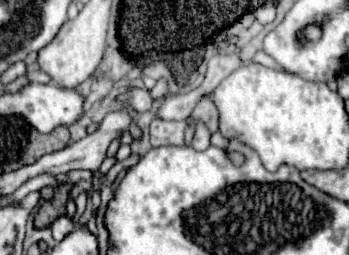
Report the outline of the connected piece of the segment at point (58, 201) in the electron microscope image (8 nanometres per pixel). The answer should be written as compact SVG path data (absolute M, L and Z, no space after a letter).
M60 182L56 188L54 188L54 196L46 202L42 202L36 218L34 218L34 224L36 228L44 228L44 226L50 226L58 216L64 214L66 210L66 202L68 202L68 194L70 194L70 188L72 184L70 182Z

